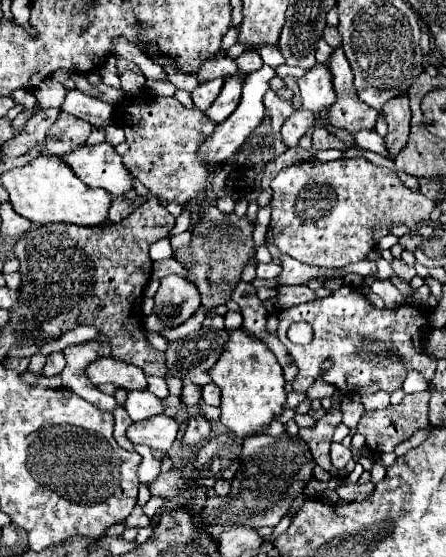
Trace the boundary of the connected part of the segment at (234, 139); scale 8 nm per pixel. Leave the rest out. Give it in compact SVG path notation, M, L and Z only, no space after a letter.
M263 64L259 70L251 72L245 80L245 86L243 86L243 96L241 96L241 102L239 106L235 108L235 112L217 126L217 134L213 134L213 138L209 138L209 142L205 142L205 150L201 150L201 154L205 154L205 162L211 164L211 162L225 162L229 156L233 156L233 152L245 142L245 138L261 124L263 116L265 116L265 104L263 104L263 96L265 92L269 90L269 80L277 76L273 68L269 68L267 64Z

